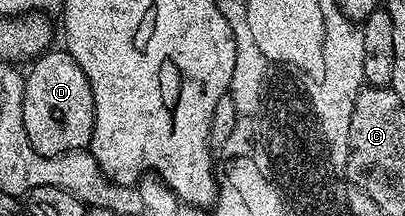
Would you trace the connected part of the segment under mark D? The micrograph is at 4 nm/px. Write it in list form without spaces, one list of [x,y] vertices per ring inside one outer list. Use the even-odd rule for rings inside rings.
[[[54,51],[43,52],[24,76],[24,130],[28,130],[28,142],[42,156],[89,149],[94,129],[92,86],[84,70],[76,66],[69,52]]]

